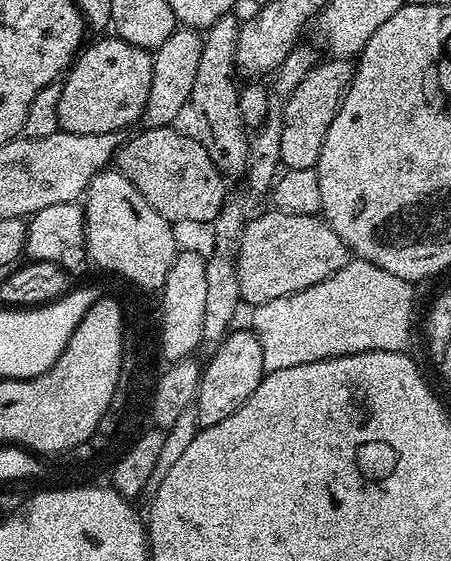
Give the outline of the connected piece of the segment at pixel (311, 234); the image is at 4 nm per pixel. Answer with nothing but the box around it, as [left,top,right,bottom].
[236,208,350,308]

